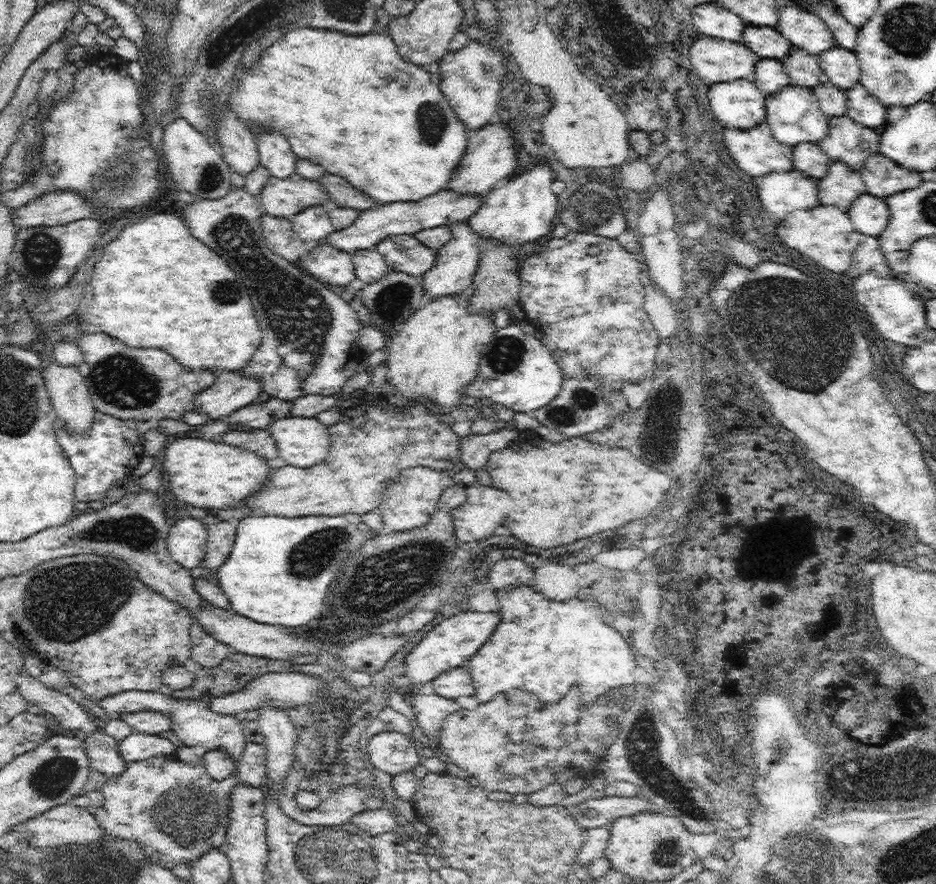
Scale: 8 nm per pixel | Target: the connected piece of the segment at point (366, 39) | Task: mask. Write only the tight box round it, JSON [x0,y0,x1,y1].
[232,26,467,205]

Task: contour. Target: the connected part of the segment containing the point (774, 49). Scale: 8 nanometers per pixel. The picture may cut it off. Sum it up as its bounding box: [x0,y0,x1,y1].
[742,25,794,59]

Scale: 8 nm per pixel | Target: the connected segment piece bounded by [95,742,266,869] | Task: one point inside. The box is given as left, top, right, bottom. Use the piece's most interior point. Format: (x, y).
(176, 812)

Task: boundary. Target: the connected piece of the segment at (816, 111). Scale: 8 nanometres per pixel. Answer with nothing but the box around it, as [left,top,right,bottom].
[765,84,829,144]

